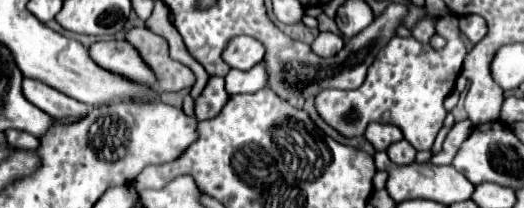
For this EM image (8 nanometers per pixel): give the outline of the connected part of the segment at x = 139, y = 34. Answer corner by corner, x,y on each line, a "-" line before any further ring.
145,26
131,28
125,34
125,38
135,46
135,50
139,50
143,62
147,62
151,70
155,70
161,92
177,92
193,86
195,74
187,66
169,56
169,44
165,38
153,34

